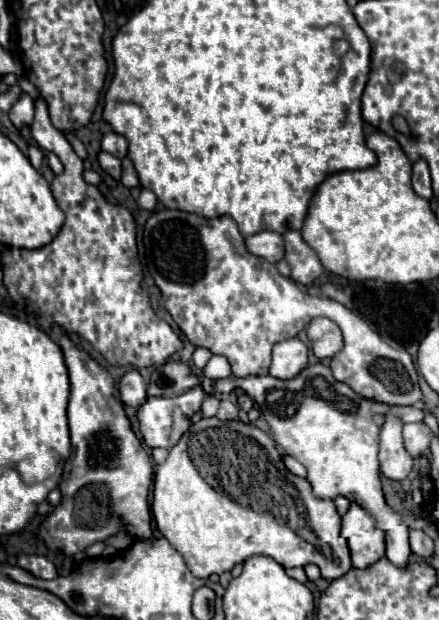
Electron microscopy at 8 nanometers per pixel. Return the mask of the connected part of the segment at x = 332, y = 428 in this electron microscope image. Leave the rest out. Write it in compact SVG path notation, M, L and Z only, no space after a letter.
M324 364L308 366L292 380L248 376L234 378L232 382L234 388L242 388L250 398L254 398L276 444L304 464L306 480L310 482L314 496L320 500L346 496L348 500L358 502L372 514L378 528L386 534L386 558L394 566L406 568L412 554L410 534L402 516L386 504L382 494L378 468L380 428L372 418L372 402L352 392L350 386L338 382Z

